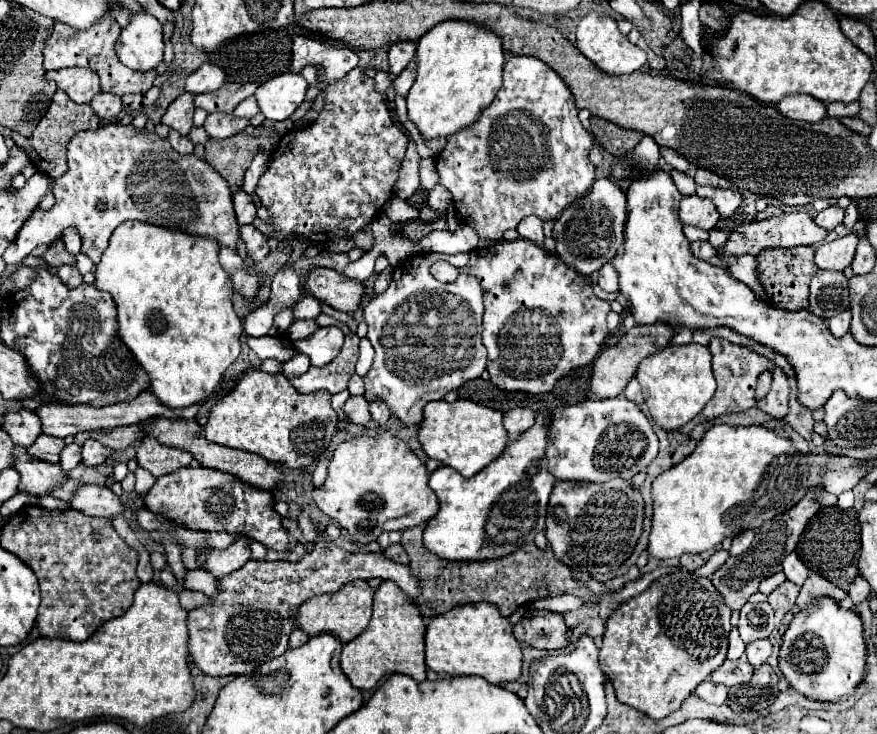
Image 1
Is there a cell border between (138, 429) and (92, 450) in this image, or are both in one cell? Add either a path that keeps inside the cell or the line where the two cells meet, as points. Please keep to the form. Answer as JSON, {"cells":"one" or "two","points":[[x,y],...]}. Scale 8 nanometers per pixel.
{"cells":"two","points":[[82,445],[87,440],[95,439],[98,440],[101,444],[104,444],[105,446],[112,448],[114,451]]}

